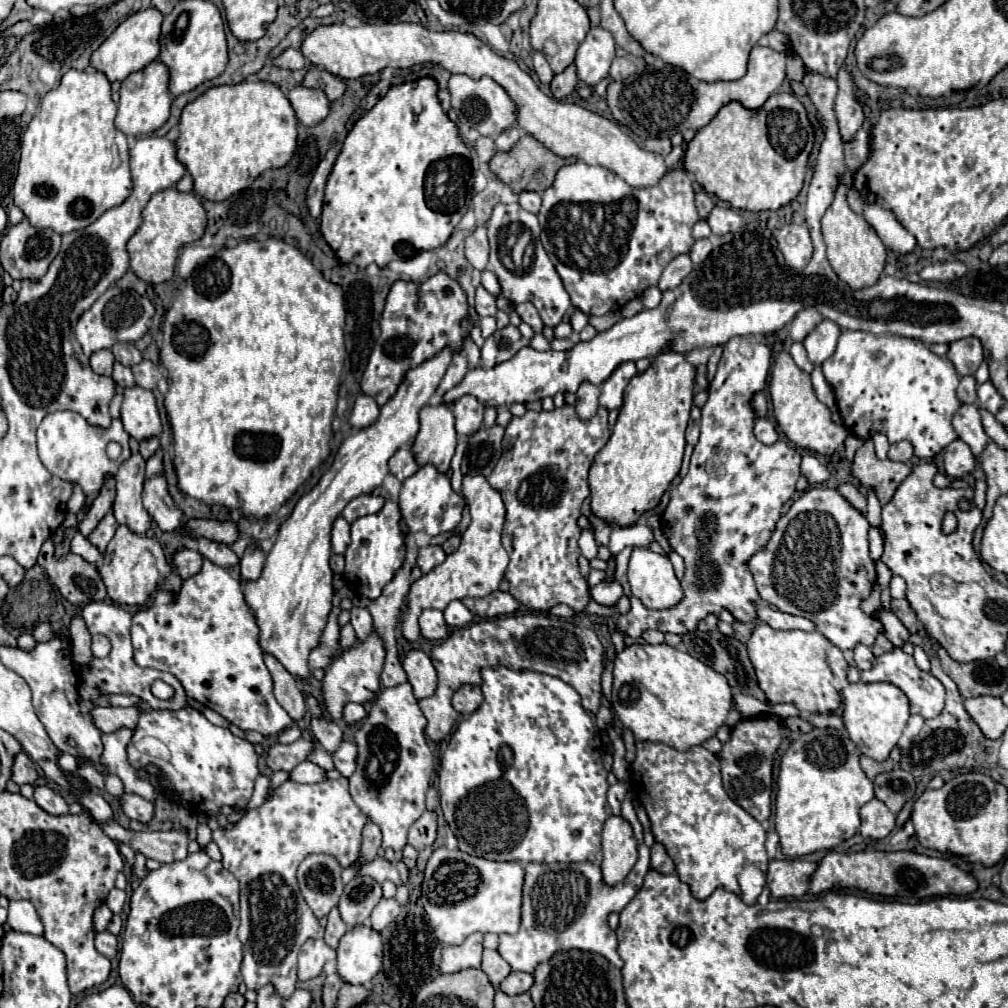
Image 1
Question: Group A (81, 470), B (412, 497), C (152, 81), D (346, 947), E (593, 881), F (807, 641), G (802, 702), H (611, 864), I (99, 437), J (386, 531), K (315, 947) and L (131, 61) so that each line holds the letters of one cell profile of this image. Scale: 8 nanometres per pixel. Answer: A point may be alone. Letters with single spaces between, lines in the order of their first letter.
A I
B
C
D
E
F G
H
J
K
L

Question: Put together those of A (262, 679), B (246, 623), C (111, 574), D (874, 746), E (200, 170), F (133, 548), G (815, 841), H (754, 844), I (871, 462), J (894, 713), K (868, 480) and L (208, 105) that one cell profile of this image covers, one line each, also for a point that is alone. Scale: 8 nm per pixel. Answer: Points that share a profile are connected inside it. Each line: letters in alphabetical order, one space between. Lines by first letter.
A B
C F
D J
E L
G
H
I K

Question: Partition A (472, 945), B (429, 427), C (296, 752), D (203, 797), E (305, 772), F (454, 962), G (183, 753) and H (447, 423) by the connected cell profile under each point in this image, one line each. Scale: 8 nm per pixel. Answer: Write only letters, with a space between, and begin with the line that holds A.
A F
B H
C
D G
E

